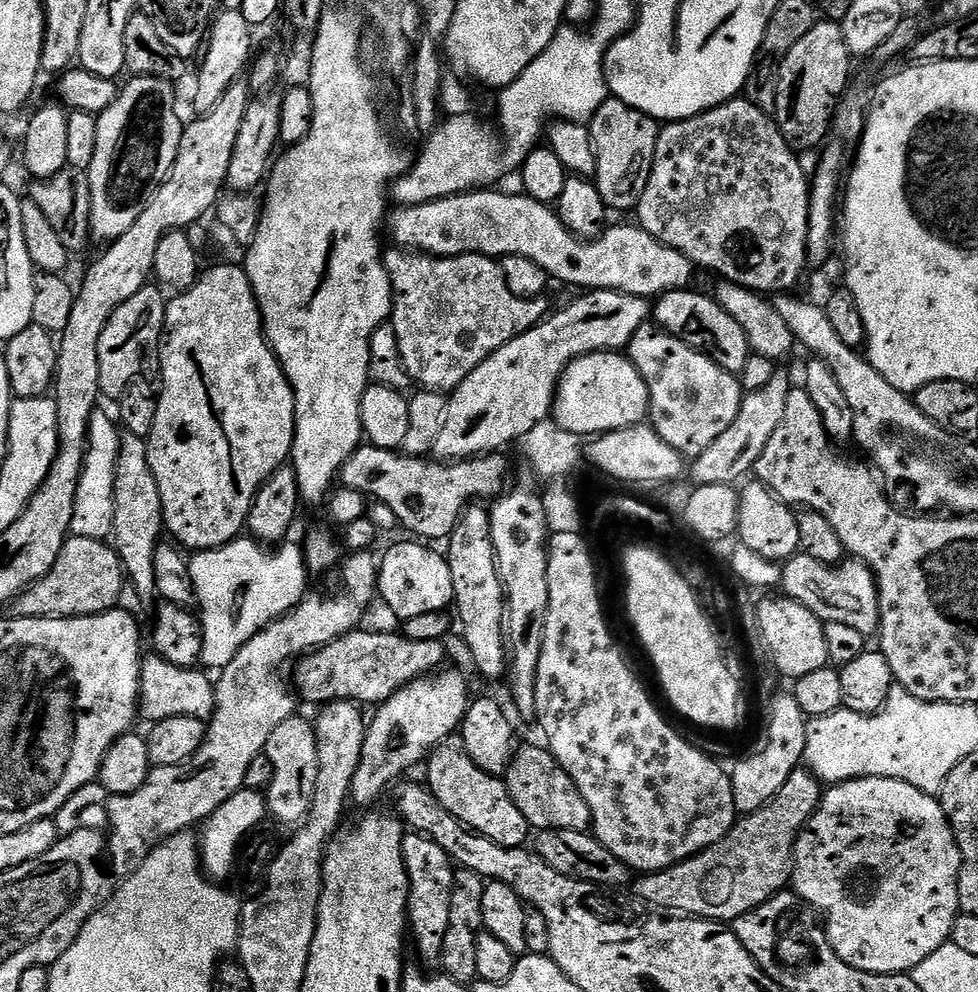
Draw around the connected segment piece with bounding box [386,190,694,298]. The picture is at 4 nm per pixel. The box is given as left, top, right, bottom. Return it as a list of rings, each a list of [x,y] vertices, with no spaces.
[[[473,190],[471,192],[460,192],[456,196],[447,196],[441,200],[435,200],[429,204],[422,206],[410,205],[408,207],[397,207],[395,211],[387,217],[387,231],[392,231],[392,236],[397,245],[405,250],[414,252],[422,252],[425,256],[465,256],[466,254],[478,254],[479,256],[490,256],[493,258],[503,258],[506,256],[521,256],[522,258],[530,258],[530,262],[538,262],[538,266],[542,266],[542,270],[546,270],[546,274],[553,281],[561,280],[564,284],[573,284],[574,287],[580,288],[576,290],[599,290],[601,292],[625,292],[627,296],[642,296],[645,298],[659,298],[666,292],[674,292],[684,290],[689,287],[688,284],[692,280],[692,272],[694,273],[694,265],[687,260],[682,253],[674,250],[670,246],[666,246],[662,242],[658,242],[651,236],[645,228],[632,224],[616,224],[605,227],[604,233],[597,236],[595,240],[582,240],[579,236],[569,230],[564,223],[560,221],[560,217],[549,205],[538,202],[534,198],[523,194],[511,196],[508,192],[496,192],[500,190]]]

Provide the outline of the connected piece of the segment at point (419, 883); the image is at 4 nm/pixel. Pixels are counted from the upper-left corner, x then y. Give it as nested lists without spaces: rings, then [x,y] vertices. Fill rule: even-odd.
[[[408,834],[404,838],[404,865],[408,871],[408,923],[410,936],[416,939],[416,952],[424,960],[439,961],[442,948],[446,946],[446,930],[450,930],[450,906],[452,890],[456,887],[457,869],[451,858],[429,836]]]

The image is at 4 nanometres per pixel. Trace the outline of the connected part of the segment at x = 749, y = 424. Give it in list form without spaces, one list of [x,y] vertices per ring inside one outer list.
[[[778,370],[774,378],[770,378],[770,382],[762,386],[762,390],[747,393],[738,410],[738,418],[734,418],[734,422],[730,422],[730,427],[723,434],[718,434],[718,438],[714,438],[711,446],[702,450],[702,454],[691,461],[691,483],[696,486],[739,485],[745,479],[743,476],[747,472],[749,475],[755,469],[762,450],[766,450],[766,442],[770,442],[774,430],[778,430],[778,422],[782,422],[782,414],[786,414],[786,398],[793,387],[793,381],[788,381],[784,370]]]

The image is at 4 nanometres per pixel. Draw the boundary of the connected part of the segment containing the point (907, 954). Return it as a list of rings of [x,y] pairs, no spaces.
[[[858,778],[857,780],[843,780],[840,784],[831,785],[821,795],[820,804],[816,812],[804,825],[803,832],[796,839],[796,854],[792,858],[791,887],[796,895],[807,902],[817,913],[824,912],[823,919],[826,921],[826,931],[830,946],[850,966],[858,970],[866,970],[874,974],[897,974],[911,973],[934,950],[938,950],[943,944],[949,943],[952,938],[952,927],[960,912],[960,899],[958,898],[958,878],[960,877],[960,847],[956,841],[956,835],[952,832],[946,814],[942,810],[939,799],[935,795],[918,790],[901,780],[894,778]]]

